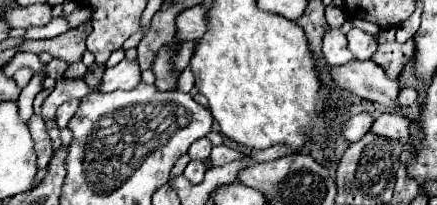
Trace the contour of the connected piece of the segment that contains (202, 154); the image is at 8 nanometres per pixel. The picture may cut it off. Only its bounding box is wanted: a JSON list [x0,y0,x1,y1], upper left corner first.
[189,139,211,161]

